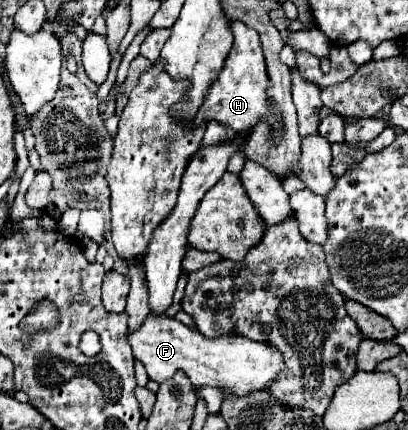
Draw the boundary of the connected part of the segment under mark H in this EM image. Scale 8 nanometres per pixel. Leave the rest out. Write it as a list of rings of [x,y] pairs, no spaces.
[[[240,21],[232,23],[232,33],[234,33],[232,51],[230,51],[218,79],[210,87],[208,97],[204,99],[202,107],[198,109],[194,121],[198,121],[196,125],[216,121],[220,125],[236,129],[236,133],[250,133],[262,119],[272,129],[274,143],[280,143],[280,139],[284,137],[284,121],[282,121],[278,111],[268,111],[270,109],[268,107],[270,81],[266,75],[268,71],[266,71],[266,61],[262,55],[260,35]]]

